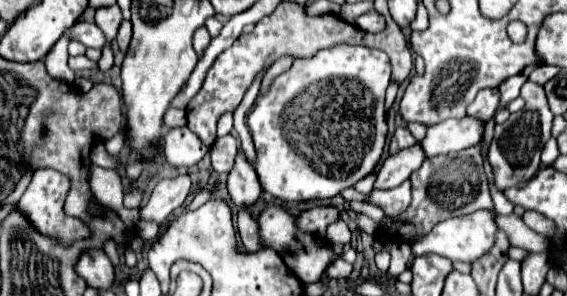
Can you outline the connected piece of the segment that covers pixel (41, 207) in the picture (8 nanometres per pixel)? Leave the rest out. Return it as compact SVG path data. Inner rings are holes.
M43 169L43 171L35 171L31 177L31 183L25 191L25 203L19 203L19 209L29 217L29 221L45 235L57 237L61 243L73 243L73 239L83 239L89 237L89 229L79 223L77 218L69 217L64 214L63 205L65 195L69 189L69 179L63 177L57 171L51 169Z

